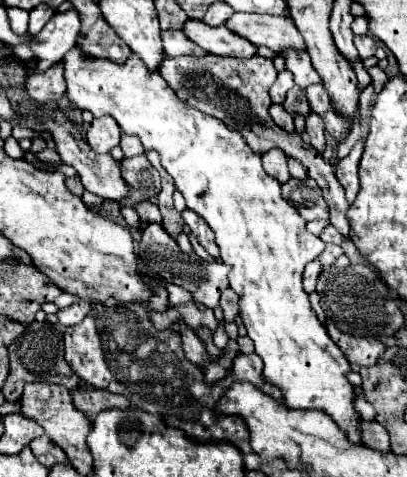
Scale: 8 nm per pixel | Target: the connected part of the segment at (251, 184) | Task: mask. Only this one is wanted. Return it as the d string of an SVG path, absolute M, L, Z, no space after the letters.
M75 46L61 62L65 66L69 102L81 112L89 110L95 118L113 116L123 134L135 134L141 138L145 150L155 150L163 168L173 176L175 186L185 196L187 208L195 210L215 232L221 260L231 266L229 284L241 296L239 316L247 328L247 336L255 342L255 352L265 362L263 378L283 392L285 406L291 410L323 410L333 416L335 424L345 432L345 436L349 436L353 444L363 444L359 430L361 414L353 406L355 388L347 380L351 362L327 336L325 326L319 322L309 304L309 294L303 292L303 268L323 252L325 244L307 232L301 214L281 196L281 184L263 170L261 156L247 146L241 134L227 128L223 120L207 116L179 100L163 76L145 68L145 64L141 64L133 52L125 64L115 64L111 60L85 56L83 50Z

